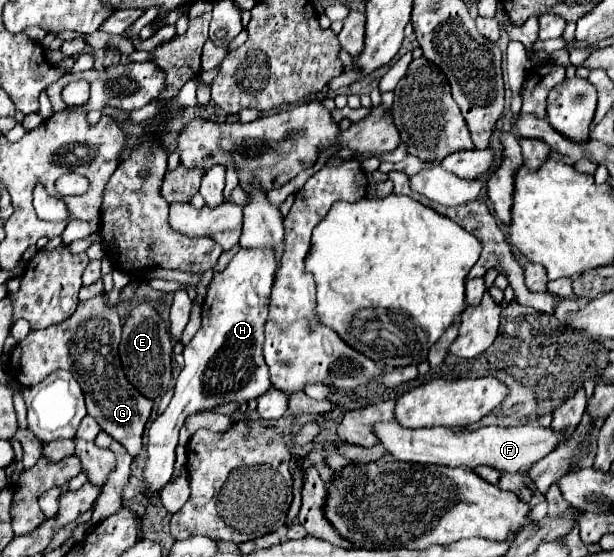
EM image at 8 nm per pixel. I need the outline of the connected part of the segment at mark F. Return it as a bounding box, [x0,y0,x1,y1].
[372,421,564,473]

